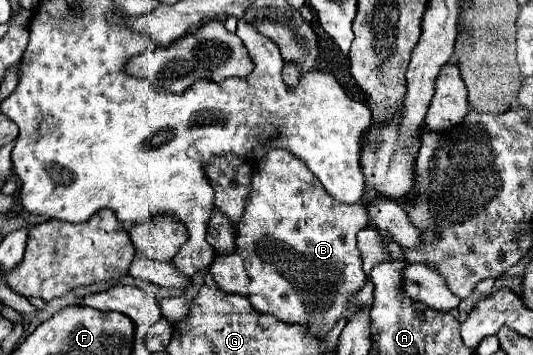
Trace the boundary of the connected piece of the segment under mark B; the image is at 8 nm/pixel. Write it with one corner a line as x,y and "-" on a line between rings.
269,149
269,153
257,161
253,165
253,175
251,175
251,193
249,193
249,199
245,203
245,209
243,209
243,215
241,219
235,223
235,251
231,255
215,255
213,263
209,265
209,273
213,277
213,281
219,285
219,289
223,289
225,293
237,293
237,295
243,295
249,299
249,303
259,311
259,313
269,313
269,315
275,315
279,321
285,321
285,323
303,323
303,325
311,325
315,329
315,333
327,333
335,321
339,319
341,313
347,313
349,309
349,297
351,293
355,293
367,279
367,275
363,273
361,269
361,253
357,249
357,233
361,229
367,227
367,199
371,195
365,193
363,199
355,205
345,205
345,203
339,203
335,201
321,185
321,181
307,169
307,165
303,165
303,161
299,161
299,157
295,157
293,153
289,153
287,149

